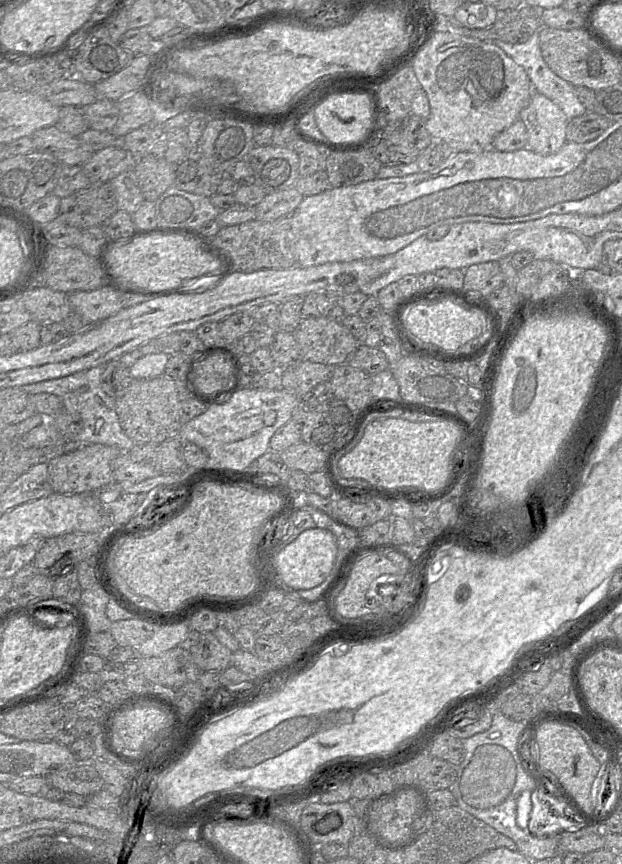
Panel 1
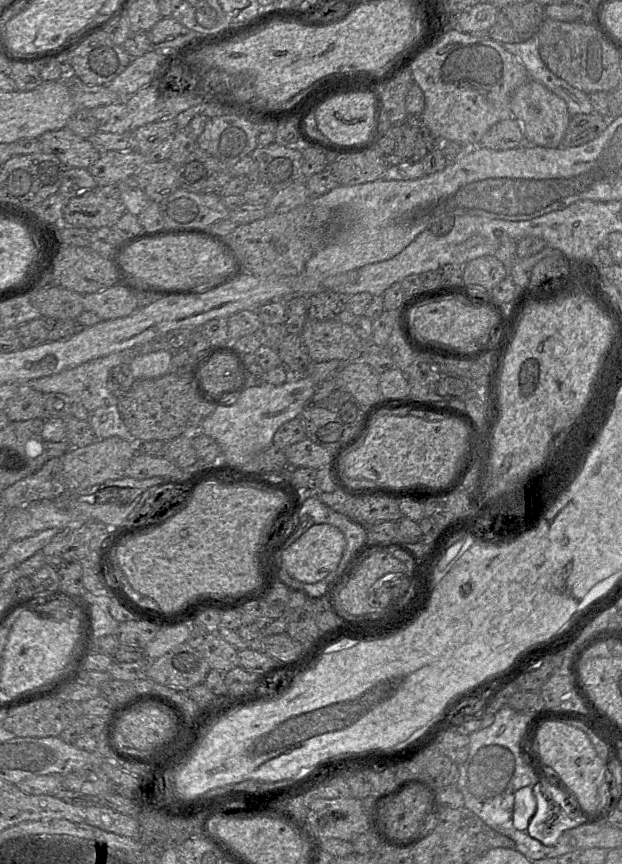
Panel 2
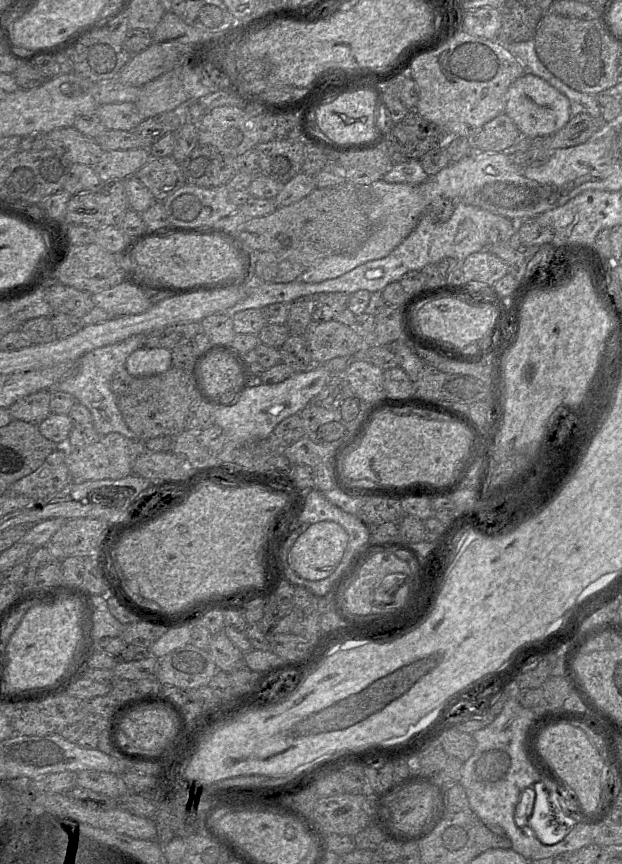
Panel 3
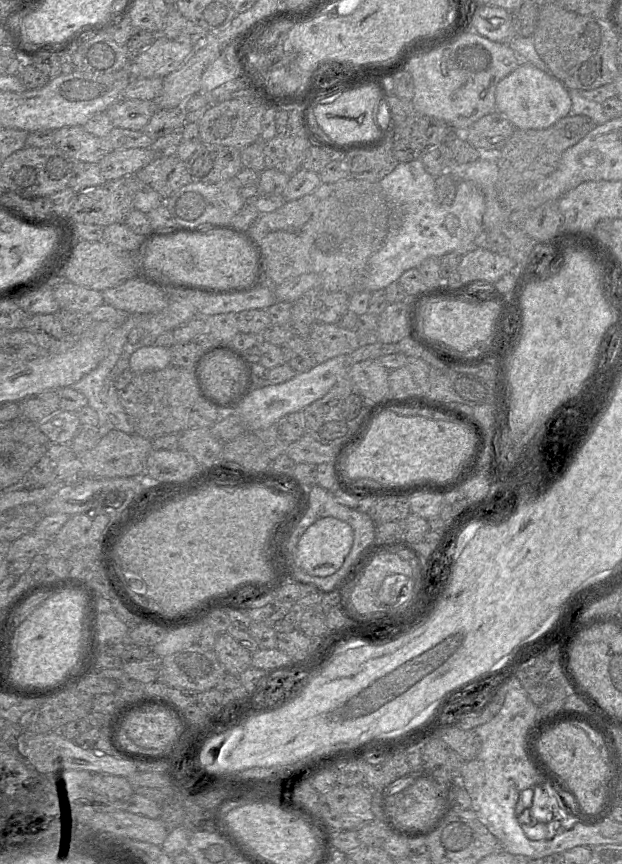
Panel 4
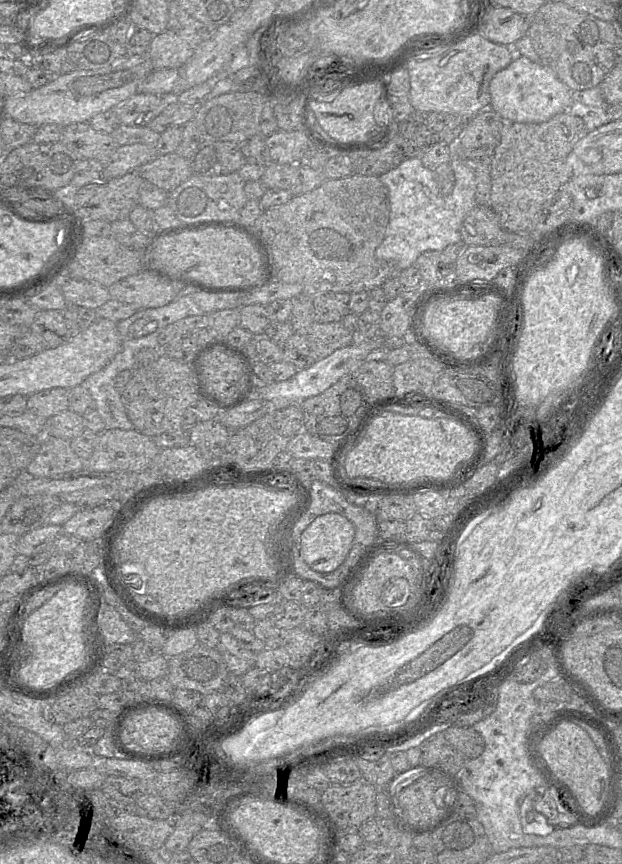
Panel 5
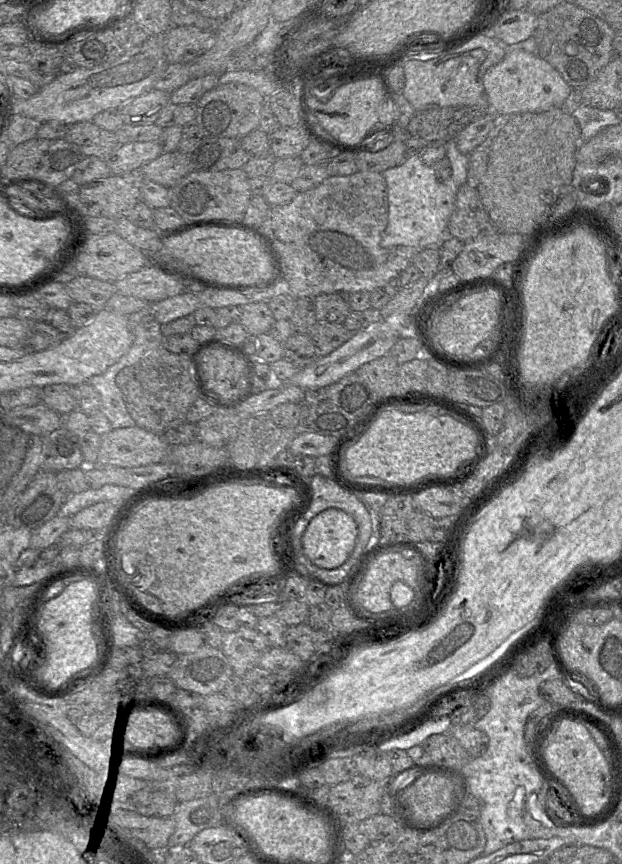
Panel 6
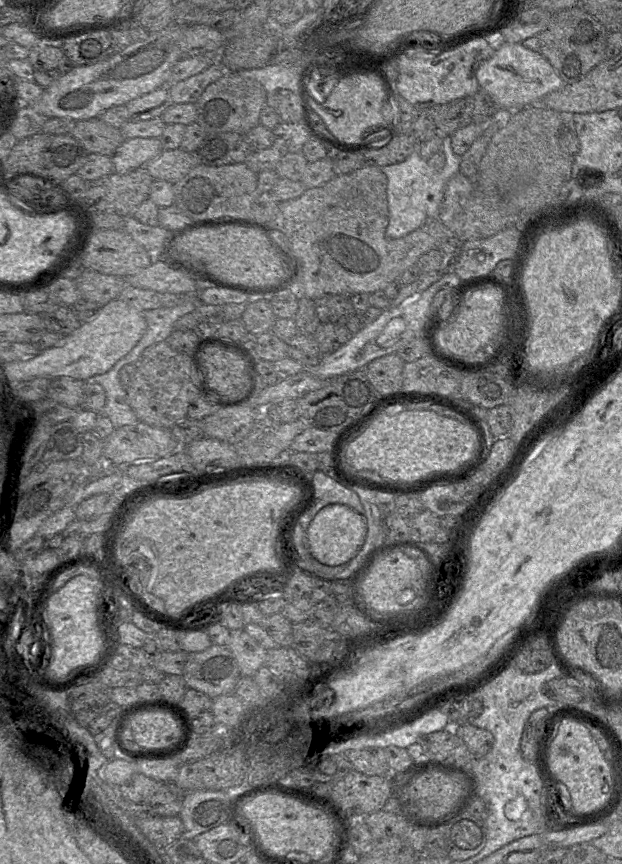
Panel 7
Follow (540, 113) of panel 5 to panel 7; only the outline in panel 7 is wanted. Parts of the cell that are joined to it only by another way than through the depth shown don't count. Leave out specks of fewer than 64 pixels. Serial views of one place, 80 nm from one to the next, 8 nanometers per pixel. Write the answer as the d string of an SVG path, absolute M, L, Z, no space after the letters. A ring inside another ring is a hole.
M498 41L494 54L481 62L476 71L481 90L486 92L501 110L515 111L540 103L547 94L562 89L566 83L540 53L522 43Z

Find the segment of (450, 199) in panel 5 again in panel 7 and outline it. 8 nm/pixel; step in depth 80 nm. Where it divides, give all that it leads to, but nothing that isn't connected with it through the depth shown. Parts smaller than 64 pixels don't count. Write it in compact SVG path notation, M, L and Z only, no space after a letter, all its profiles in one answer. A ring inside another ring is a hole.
M451 137L443 139L443 153L445 166L441 171L436 171L429 166L418 150L415 150L407 159L382 167L387 176L387 197L389 206L389 224L387 236L400 238L414 231L428 219L439 218L448 181L460 170L461 156L452 149Z

